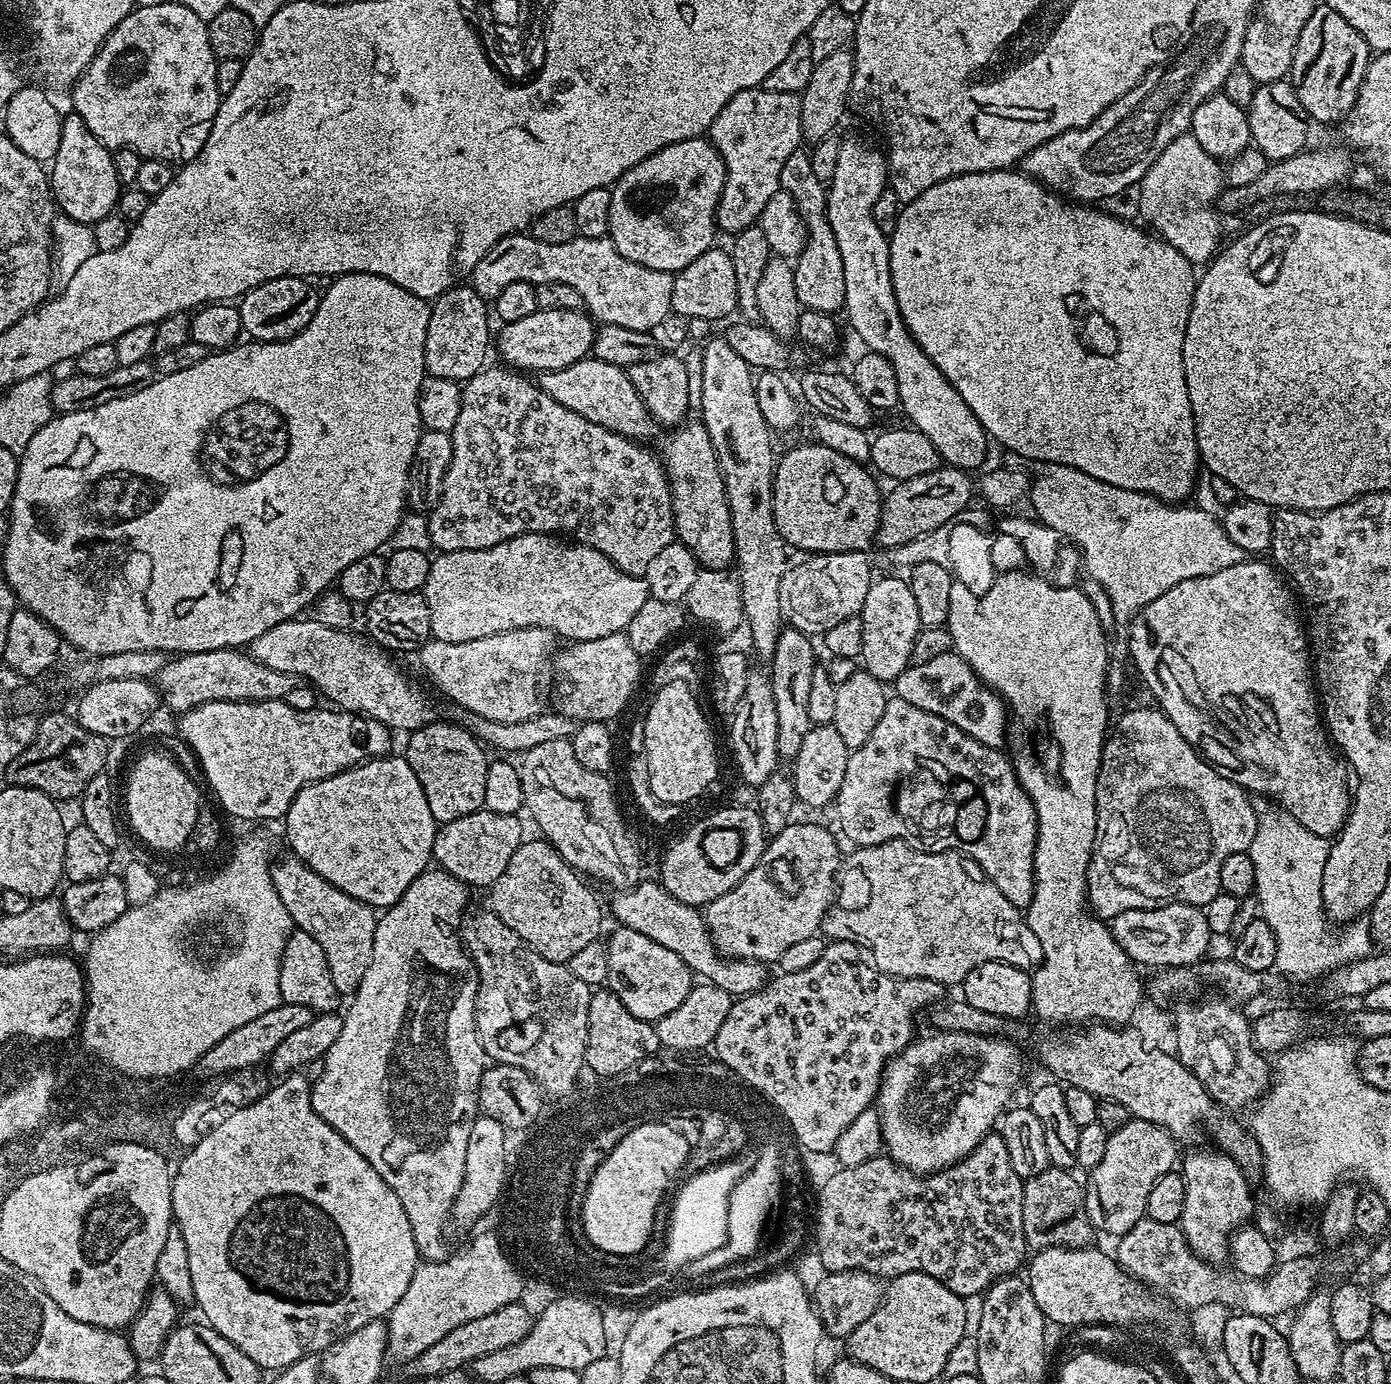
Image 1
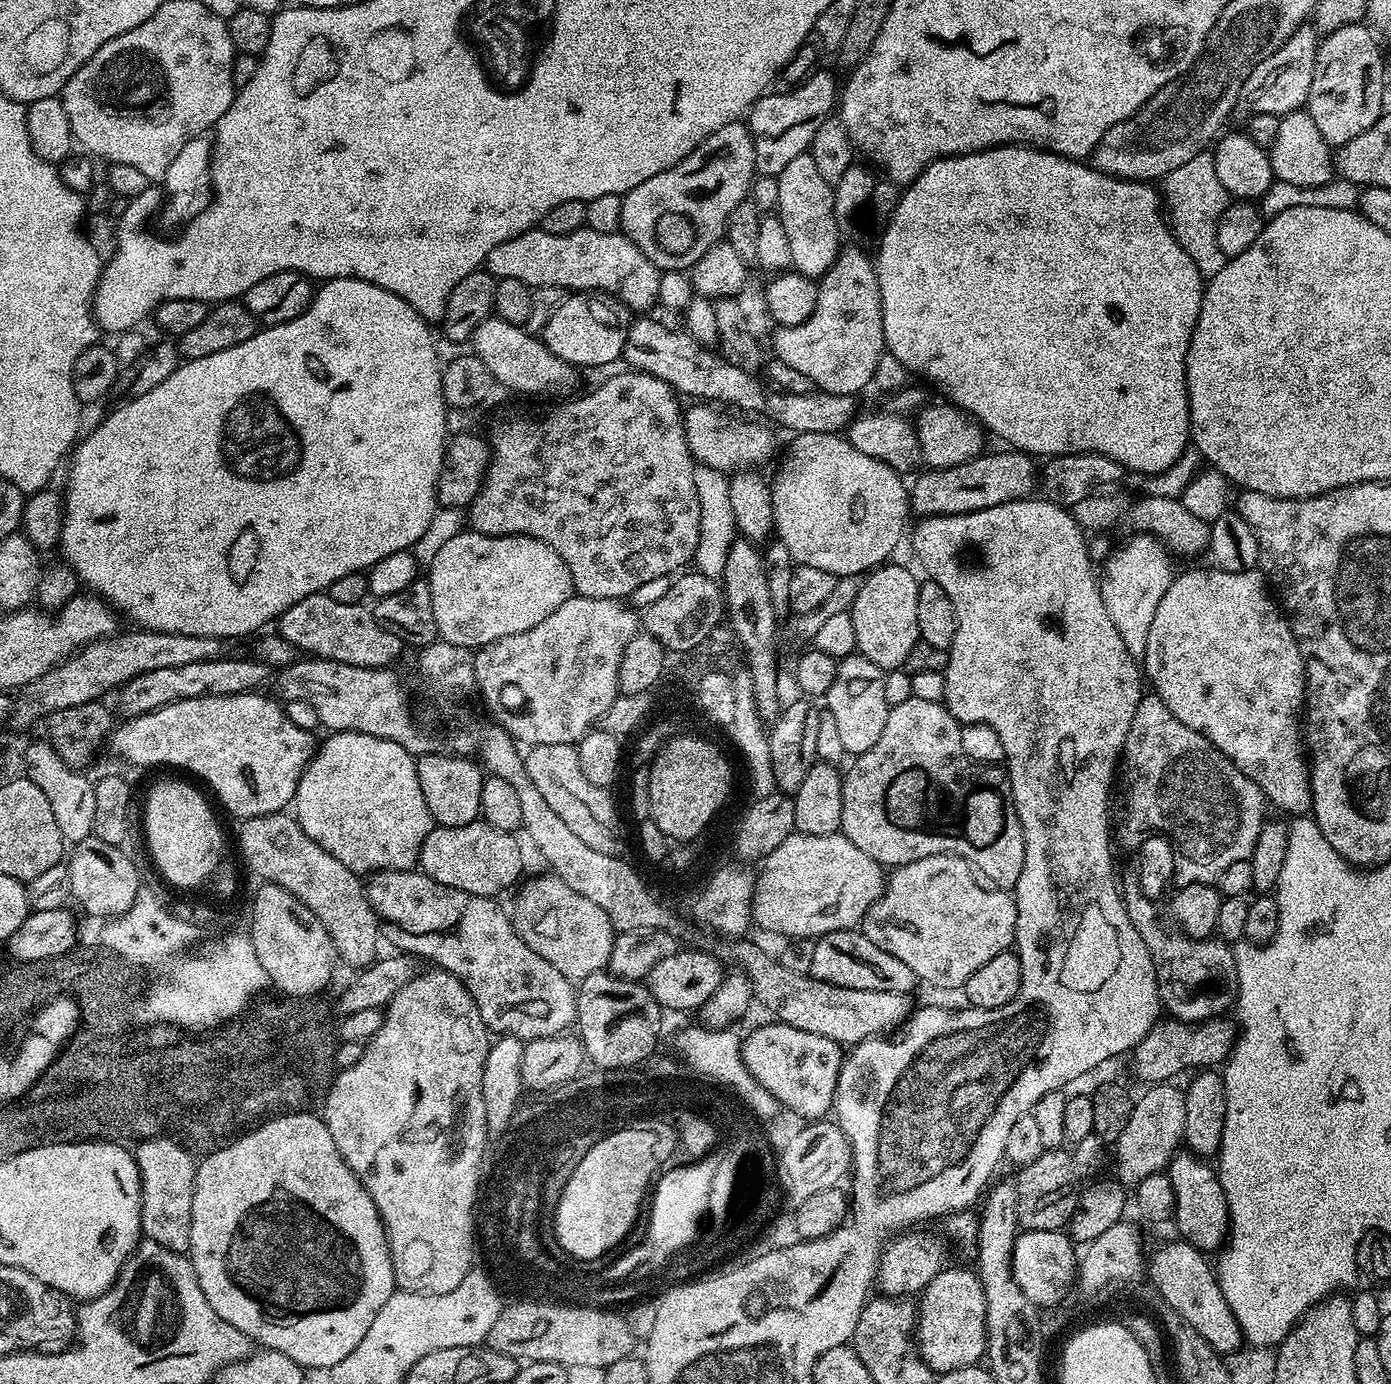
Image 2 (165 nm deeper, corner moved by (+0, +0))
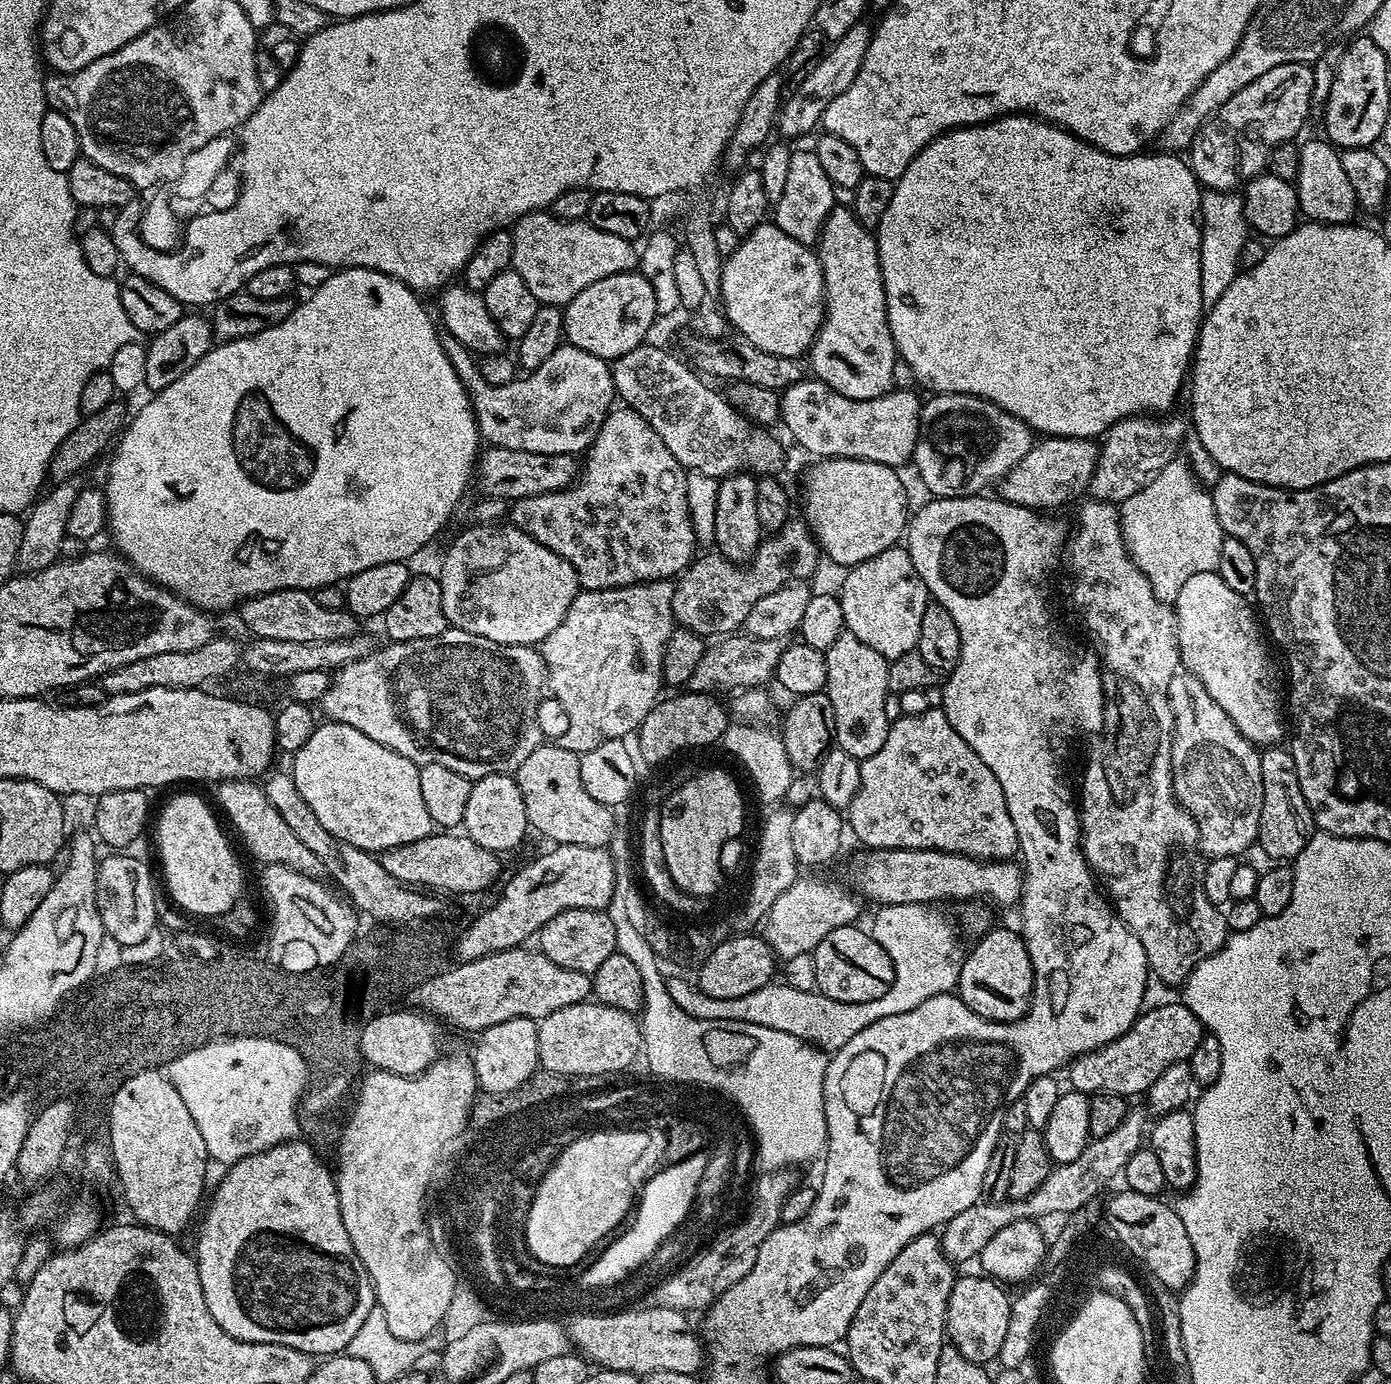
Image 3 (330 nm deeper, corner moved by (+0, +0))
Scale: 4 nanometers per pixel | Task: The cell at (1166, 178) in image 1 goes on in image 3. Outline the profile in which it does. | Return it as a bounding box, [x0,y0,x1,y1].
[1200,191,1250,305]

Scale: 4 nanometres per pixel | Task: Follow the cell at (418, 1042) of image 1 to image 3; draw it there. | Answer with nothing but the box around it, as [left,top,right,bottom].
[334,1052,478,1341]

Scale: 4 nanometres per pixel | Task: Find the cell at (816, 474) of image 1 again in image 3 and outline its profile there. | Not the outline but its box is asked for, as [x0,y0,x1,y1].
[803,457,910,568]

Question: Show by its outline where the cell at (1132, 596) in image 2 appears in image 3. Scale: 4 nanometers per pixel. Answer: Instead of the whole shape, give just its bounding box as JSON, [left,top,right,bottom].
[1120,460,1224,605]

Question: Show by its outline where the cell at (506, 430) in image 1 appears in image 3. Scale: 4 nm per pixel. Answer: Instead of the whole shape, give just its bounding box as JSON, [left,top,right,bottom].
[511,406,698,592]

